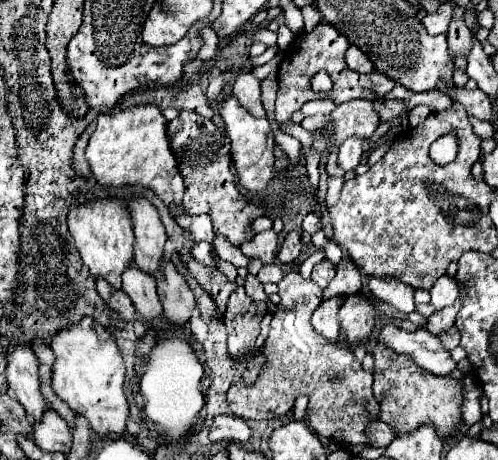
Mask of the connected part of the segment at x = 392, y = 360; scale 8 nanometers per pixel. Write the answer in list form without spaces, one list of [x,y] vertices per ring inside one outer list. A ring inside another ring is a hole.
[[[376,345],[374,351],[374,397],[380,403],[380,421],[392,425],[398,435],[410,433],[422,423],[432,423],[446,439],[462,421],[462,385],[450,377],[436,377],[420,369],[408,355],[396,355],[388,347]]]

